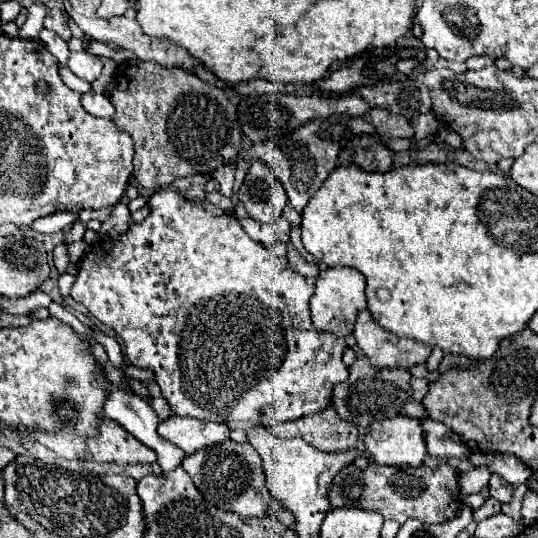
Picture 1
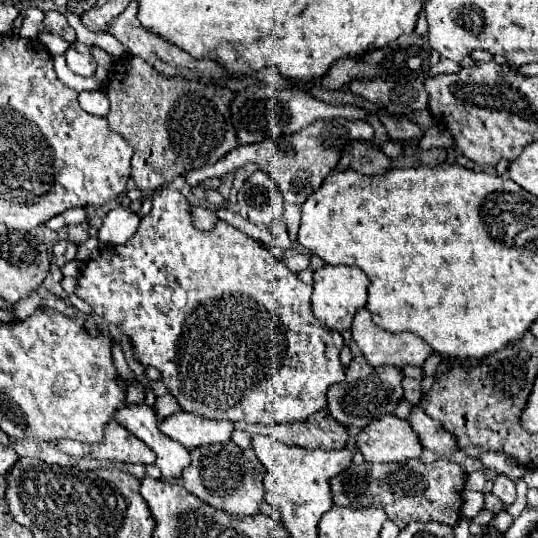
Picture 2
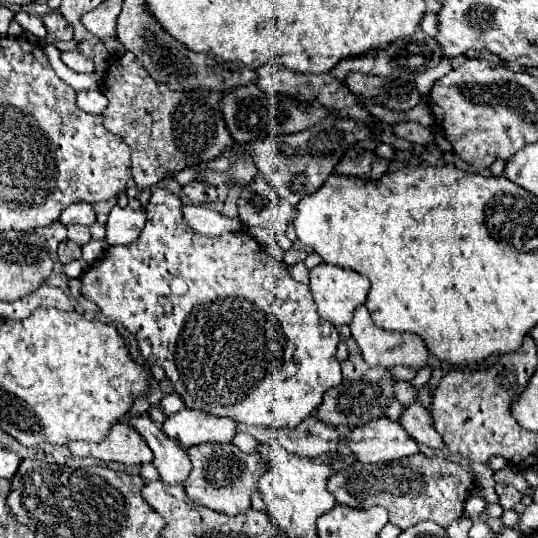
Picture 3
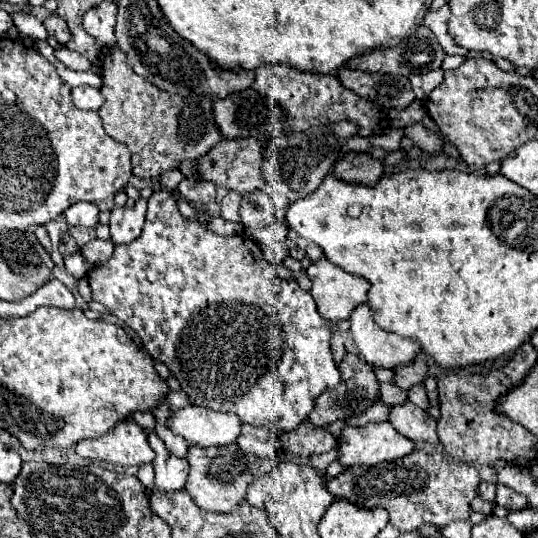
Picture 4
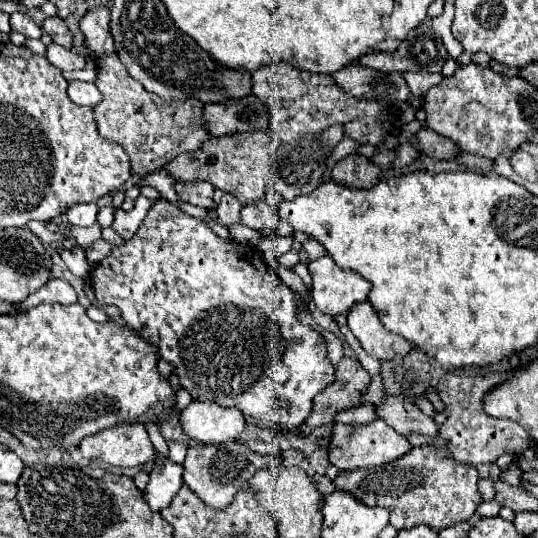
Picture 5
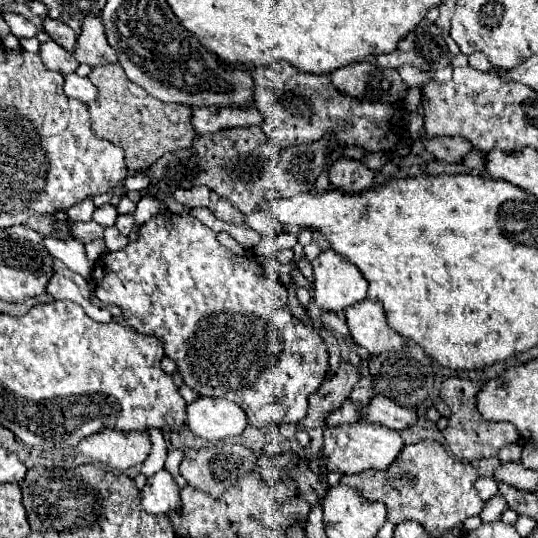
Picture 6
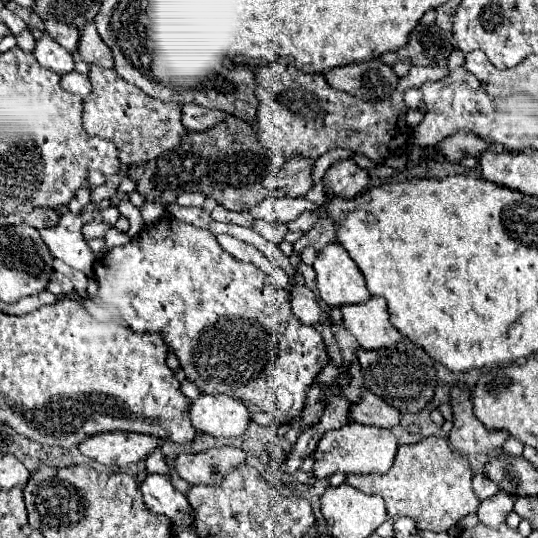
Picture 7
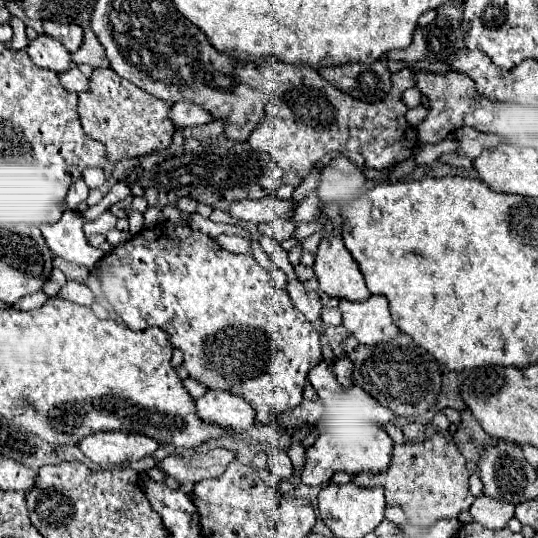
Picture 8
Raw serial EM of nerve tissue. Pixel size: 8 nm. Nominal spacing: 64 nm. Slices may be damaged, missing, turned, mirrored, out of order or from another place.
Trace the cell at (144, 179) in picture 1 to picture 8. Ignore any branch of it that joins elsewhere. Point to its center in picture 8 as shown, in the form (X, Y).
(132, 125)

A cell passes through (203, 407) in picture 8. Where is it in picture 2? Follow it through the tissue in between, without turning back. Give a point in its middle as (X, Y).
(192, 431)

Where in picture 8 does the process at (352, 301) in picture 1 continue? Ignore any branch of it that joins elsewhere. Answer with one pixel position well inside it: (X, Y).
(340, 277)

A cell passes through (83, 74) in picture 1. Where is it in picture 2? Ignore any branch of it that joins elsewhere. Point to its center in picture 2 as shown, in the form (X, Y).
(81, 64)

